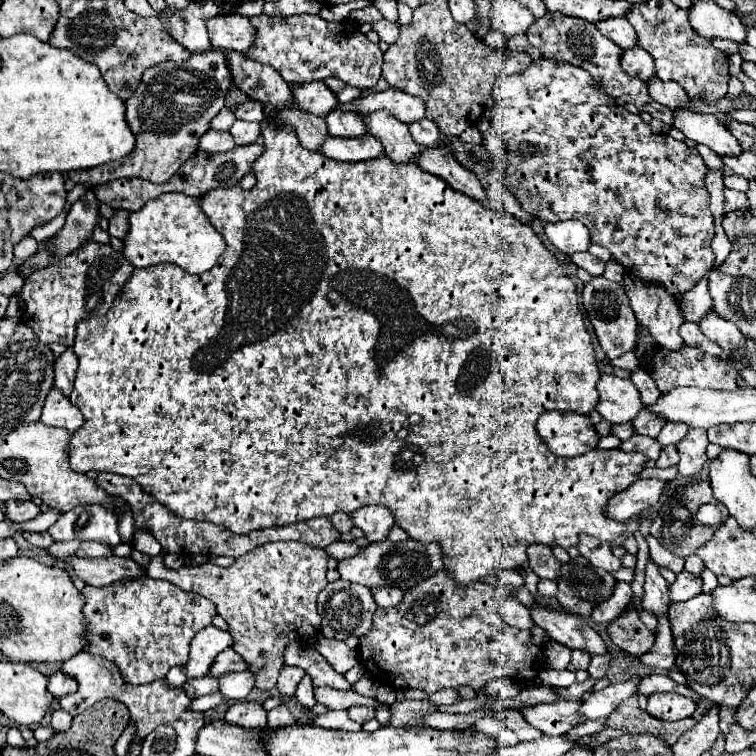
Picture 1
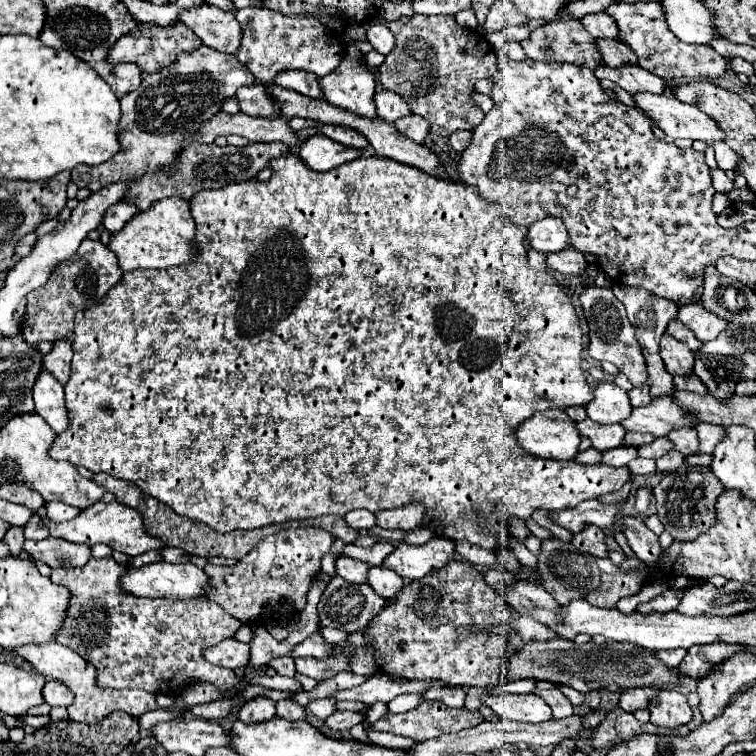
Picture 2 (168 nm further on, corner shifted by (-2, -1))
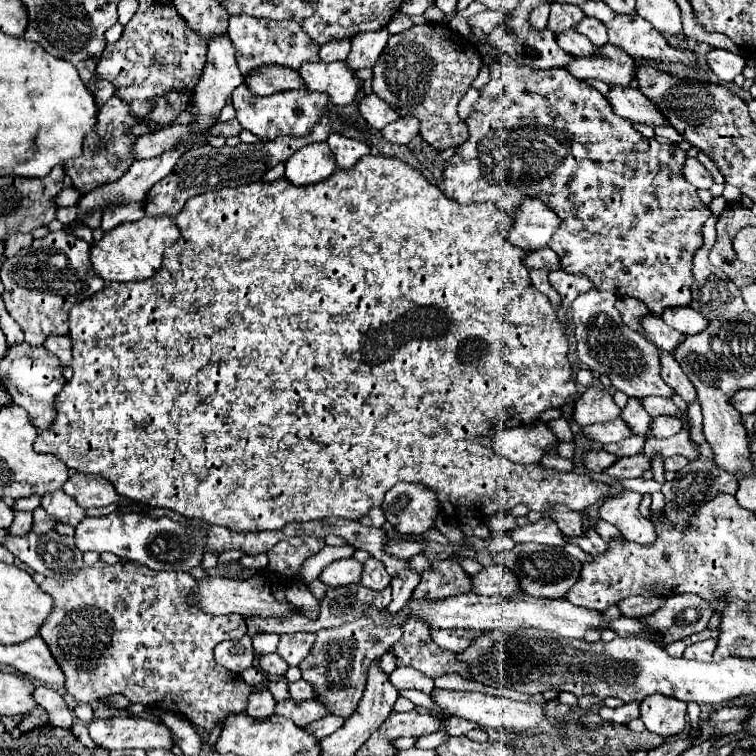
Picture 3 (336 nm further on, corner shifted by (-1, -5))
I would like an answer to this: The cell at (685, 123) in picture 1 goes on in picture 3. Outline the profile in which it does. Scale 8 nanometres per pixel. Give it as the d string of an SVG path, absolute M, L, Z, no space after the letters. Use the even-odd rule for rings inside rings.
M611 87L607 99L619 117L629 119L633 123L643 123L651 127L661 127L669 123L667 117L661 113L661 109L657 109L657 105L649 101L639 89Z

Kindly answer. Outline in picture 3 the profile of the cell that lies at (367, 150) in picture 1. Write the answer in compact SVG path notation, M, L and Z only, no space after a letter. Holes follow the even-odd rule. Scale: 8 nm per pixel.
M309 143L285 163L285 177L293 185L311 185L327 179L337 171L333 153L327 143Z

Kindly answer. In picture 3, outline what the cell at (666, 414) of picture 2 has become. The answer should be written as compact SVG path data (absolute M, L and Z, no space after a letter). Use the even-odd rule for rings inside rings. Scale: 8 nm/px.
M619 417L615 421L607 421L601 425L587 425L583 427L587 441L601 441L601 443L617 443L631 437L631 427Z

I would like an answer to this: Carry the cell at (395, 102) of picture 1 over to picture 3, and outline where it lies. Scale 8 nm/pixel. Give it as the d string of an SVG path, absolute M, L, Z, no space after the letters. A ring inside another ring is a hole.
M375 93L365 95L359 103L359 111L361 117L377 131L381 131L385 125L389 125L391 121L399 119L399 113L395 109L391 109L383 99L379 99Z

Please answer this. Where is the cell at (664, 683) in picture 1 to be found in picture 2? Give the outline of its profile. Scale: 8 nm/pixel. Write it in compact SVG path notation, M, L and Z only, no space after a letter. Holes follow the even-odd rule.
M626 689L620 693L620 701L618 701L618 707L628 711L628 713L634 713L638 709L646 709L650 699L654 697L654 693L658 693L658 689Z

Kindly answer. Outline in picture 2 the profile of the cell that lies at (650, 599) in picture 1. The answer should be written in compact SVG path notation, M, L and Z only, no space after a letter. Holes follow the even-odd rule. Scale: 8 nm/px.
M624 517L622 531L624 531L634 555L640 561L644 561L646 565L654 565L658 561L658 555L660 555L658 535L654 531L650 531L640 517Z

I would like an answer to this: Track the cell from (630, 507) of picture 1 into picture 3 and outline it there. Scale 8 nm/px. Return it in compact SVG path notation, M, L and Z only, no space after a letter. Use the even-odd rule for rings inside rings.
M545 515L537 523L529 523L525 527L515 527L511 537L517 543L533 541L533 543L543 543L543 545L559 545L559 547L563 547L567 543L565 535L561 533L557 523L549 515Z

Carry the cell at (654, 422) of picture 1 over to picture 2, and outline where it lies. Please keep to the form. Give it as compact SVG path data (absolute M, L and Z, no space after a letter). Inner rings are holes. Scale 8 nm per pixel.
M626 433L626 437L624 437L624 445L634 445L634 447L650 443L650 441L654 441L654 437L646 435L646 433L644 435L642 433Z

